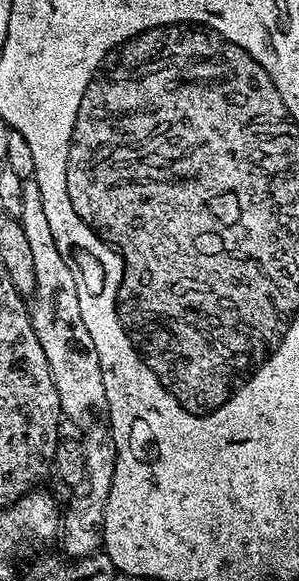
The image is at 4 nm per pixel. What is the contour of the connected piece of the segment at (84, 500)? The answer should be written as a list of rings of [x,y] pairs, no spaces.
[[[106,425],[95,426],[87,435],[82,435],[86,456],[87,478],[74,491],[71,503],[65,506],[61,514],[61,539],[63,550],[68,559],[78,560],[100,553],[103,544],[103,529],[105,528],[105,504],[109,500],[109,488],[113,488],[113,472],[115,471],[115,441],[111,439],[111,431]]]

